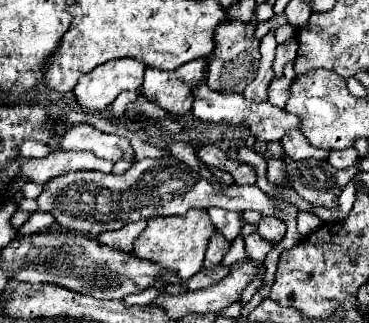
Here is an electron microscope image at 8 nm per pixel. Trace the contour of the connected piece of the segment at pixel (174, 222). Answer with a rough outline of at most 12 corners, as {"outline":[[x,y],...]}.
{"outline":[[208,211],[148,219],[140,259],[180,279],[202,269],[218,229]]}

